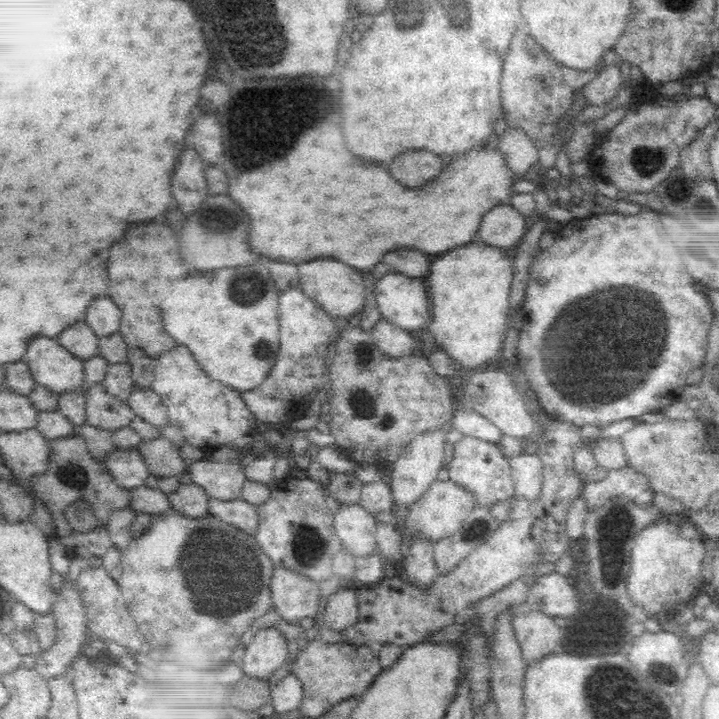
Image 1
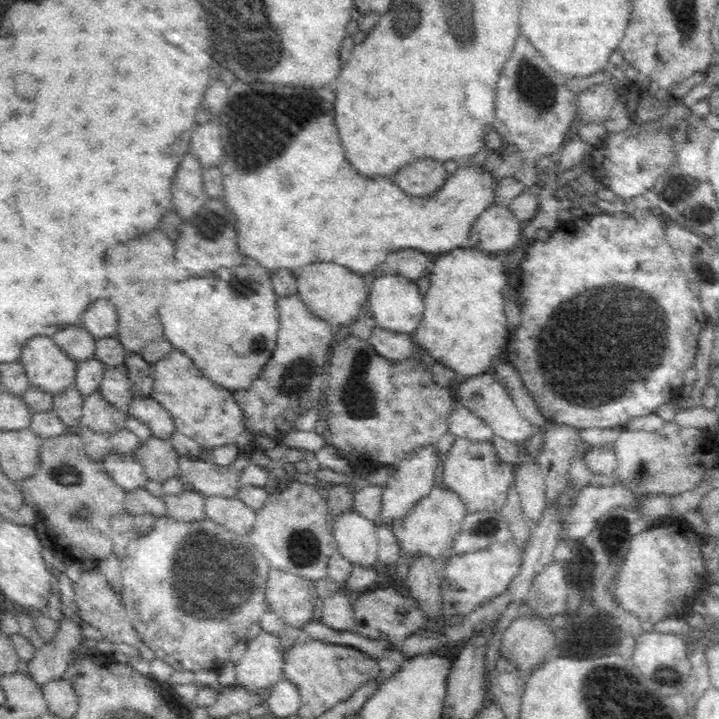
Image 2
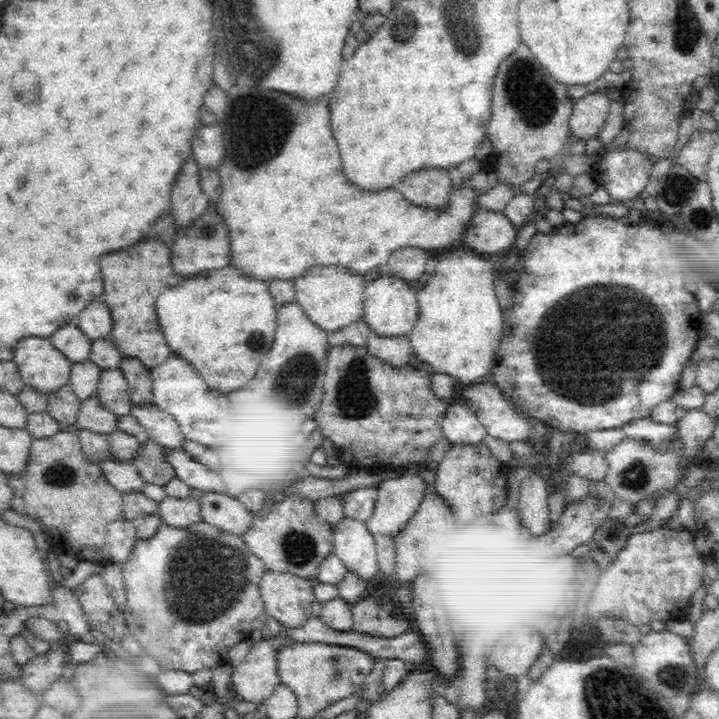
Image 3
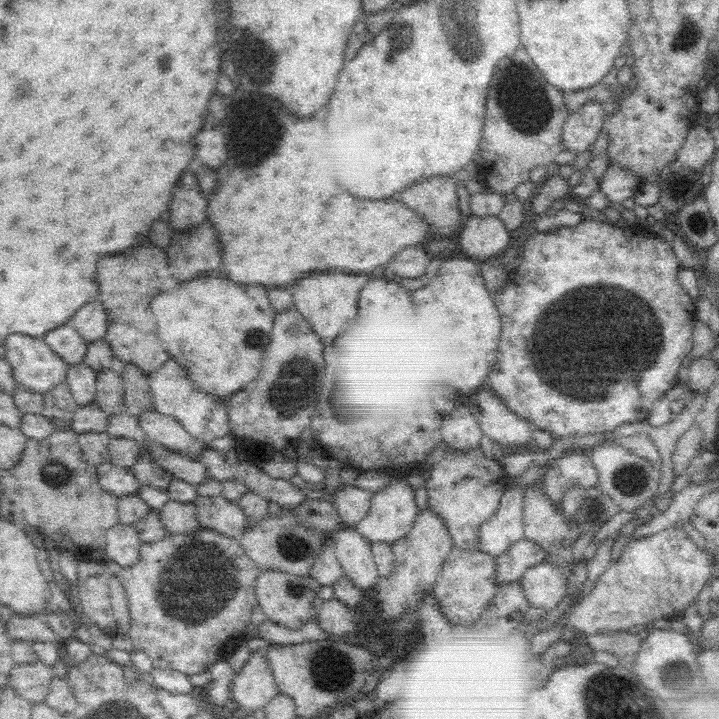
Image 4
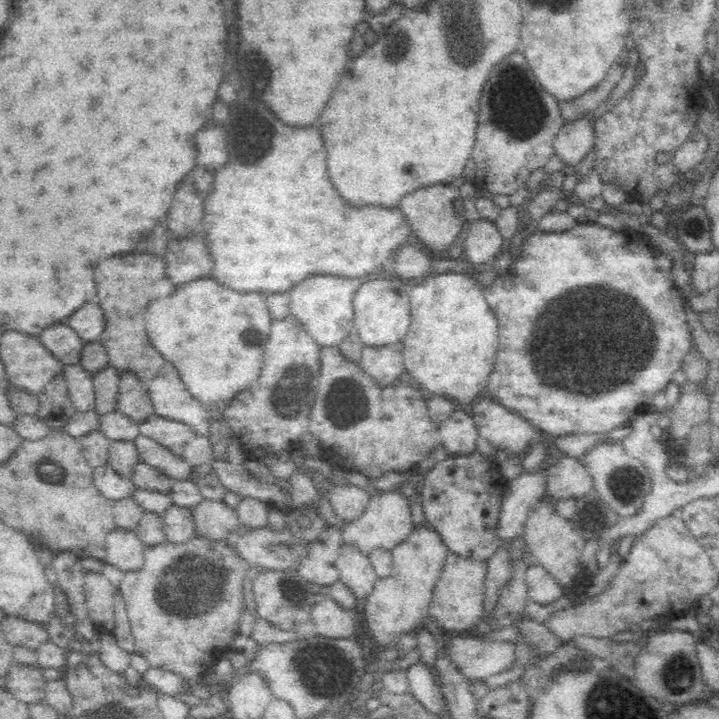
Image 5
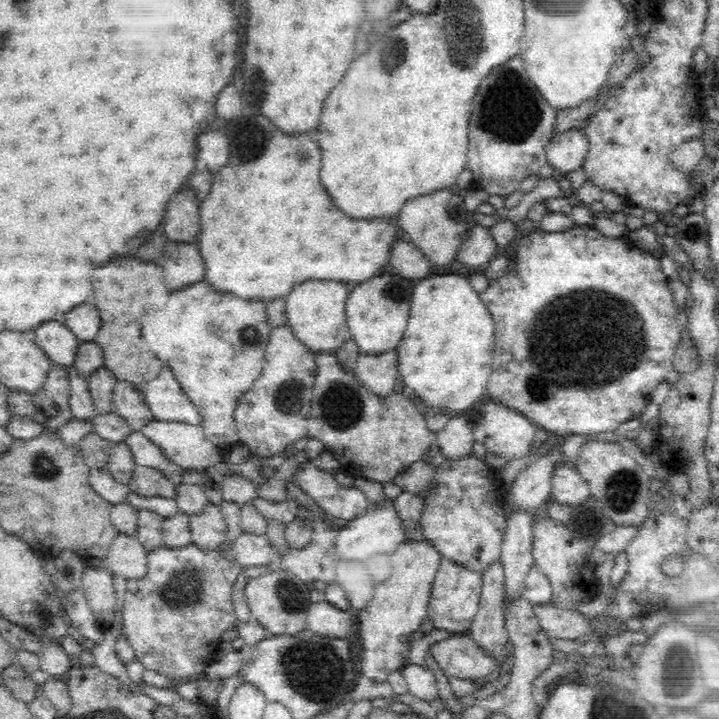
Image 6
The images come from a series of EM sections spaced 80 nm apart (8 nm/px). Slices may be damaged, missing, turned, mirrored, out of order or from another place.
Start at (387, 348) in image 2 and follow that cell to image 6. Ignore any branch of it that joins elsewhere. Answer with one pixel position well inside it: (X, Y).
(377, 376)

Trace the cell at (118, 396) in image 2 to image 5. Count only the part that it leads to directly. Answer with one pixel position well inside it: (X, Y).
(105, 381)

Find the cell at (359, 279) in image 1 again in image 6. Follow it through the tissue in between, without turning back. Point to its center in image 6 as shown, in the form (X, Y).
(315, 310)

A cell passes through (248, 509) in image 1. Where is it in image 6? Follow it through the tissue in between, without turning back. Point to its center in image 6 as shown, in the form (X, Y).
(208, 530)

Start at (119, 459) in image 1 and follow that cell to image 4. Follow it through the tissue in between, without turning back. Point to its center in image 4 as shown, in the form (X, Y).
(119, 483)

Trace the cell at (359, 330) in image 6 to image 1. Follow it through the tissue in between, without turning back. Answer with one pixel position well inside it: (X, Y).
(400, 301)

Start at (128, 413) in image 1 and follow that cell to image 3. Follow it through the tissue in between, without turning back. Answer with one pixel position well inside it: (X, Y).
(91, 416)

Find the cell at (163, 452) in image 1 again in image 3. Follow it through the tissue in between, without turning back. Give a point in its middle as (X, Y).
(149, 463)

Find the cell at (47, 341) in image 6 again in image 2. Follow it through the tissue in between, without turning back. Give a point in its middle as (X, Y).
(78, 344)

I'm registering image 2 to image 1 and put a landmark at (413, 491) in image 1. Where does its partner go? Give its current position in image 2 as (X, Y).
(413, 491)

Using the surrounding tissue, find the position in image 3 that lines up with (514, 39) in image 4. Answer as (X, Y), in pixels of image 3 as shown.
(514, 39)

